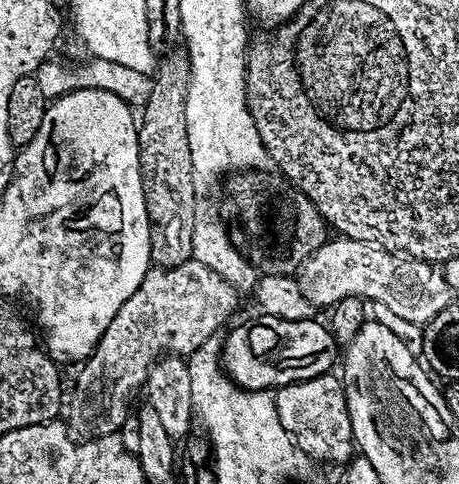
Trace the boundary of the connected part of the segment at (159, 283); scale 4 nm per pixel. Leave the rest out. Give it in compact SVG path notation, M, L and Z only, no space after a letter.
M195 258L189 259L184 265L154 267L151 269L144 277L144 281L140 281L140 289L136 289L136 293L132 293L132 297L128 297L128 301L124 301L124 305L120 305L120 313L116 313L116 317L112 317L112 325L108 325L108 329L104 329L100 341L94 346L94 354L81 364L82 372L78 375L78 388L71 395L69 392L68 406L64 411L64 422L70 434L79 440L84 440L93 439L99 435L112 435L121 432L123 430L121 427L126 423L126 398L137 387L139 390L145 384L152 364L157 363L159 359L163 358L164 353L173 353L179 357L189 357L193 351L200 349L200 345L204 345L204 341L215 338L219 334L218 330L221 329L222 322L234 311L234 298L236 298L236 292L234 288L228 285L228 281L224 281L219 275L212 273L212 269L208 269L208 265L198 262Z

